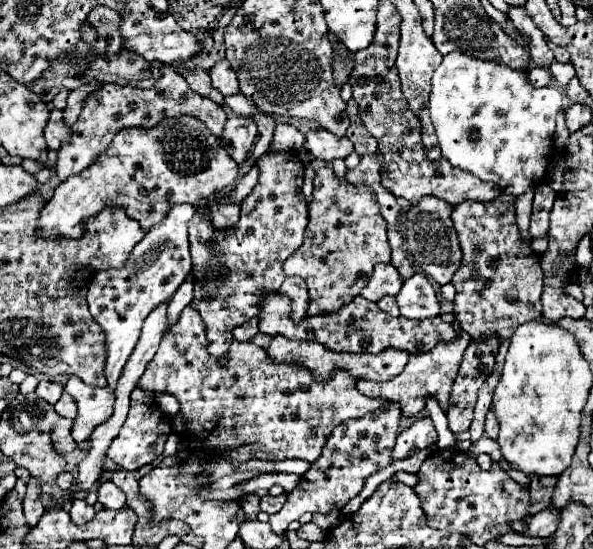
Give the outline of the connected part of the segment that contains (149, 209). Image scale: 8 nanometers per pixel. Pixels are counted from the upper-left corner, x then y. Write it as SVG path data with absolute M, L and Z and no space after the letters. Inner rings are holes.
M196 117L162 119L152 129L122 129L96 163L78 175L62 181L54 197L40 213L42 237L62 235L66 239L82 237L82 219L110 205L126 205L126 213L140 221L142 231L150 231L166 217L170 205L198 205L210 201L238 179L238 165L226 153L220 139Z

